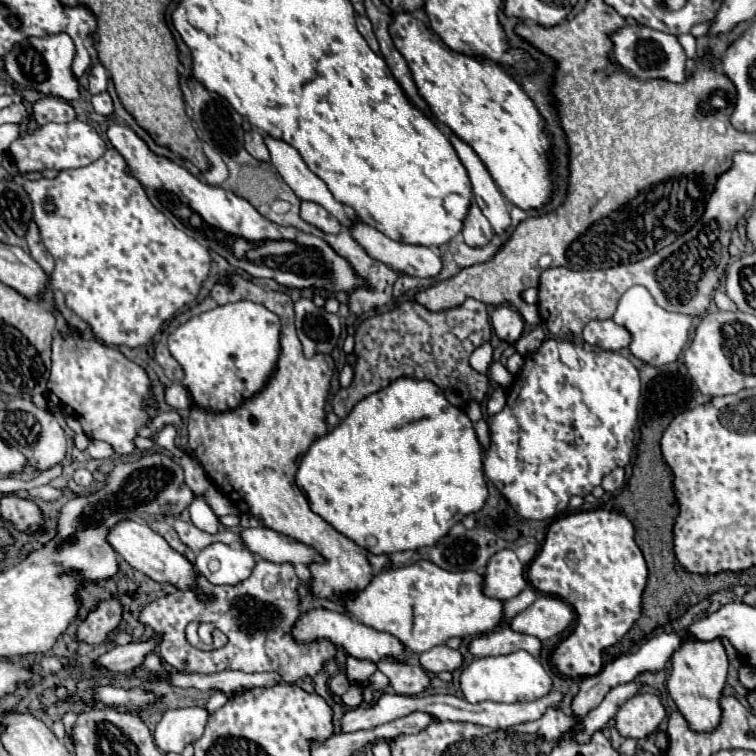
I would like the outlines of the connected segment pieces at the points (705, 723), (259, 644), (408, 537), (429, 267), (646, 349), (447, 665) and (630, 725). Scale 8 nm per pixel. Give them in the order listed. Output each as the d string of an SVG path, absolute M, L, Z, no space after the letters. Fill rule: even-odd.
M684 636L680 648L670 658L670 678L668 692L676 702L682 716L690 722L692 730L710 732L720 724L720 706L718 698L722 696L722 688L726 686L728 658L720 640L696 640L692 636Z
M268 560L256 562L250 578L242 580L240 584L234 586L214 586L204 580L204 576L196 576L196 586L188 590L176 590L172 594L166 594L154 602L150 602L144 612L140 614L140 622L148 624L154 628L154 632L162 632L164 638L160 642L160 654L162 658L174 666L180 672L198 672L198 674L214 674L222 670L240 670L240 672L278 672L284 682L292 684L298 678L304 676L316 676L326 662L334 660L336 656L336 646L328 640L312 640L312 642L296 642L292 636L292 628L296 620L300 618L300 594L298 594L298 576L292 568L292 564L274 564ZM200 594L206 594L206 600L200 598ZM190 622L202 622L202 624L212 624L220 628L228 644L218 648L218 650L198 650L186 640L186 626Z
M400 378L400 380L392 382L390 386L378 390L376 394L366 396L364 400L360 400L354 406L354 410L332 432L318 438L300 462L300 468L296 472L296 484L306 494L312 512L322 516L328 524L332 524L332 528L336 528L340 534L348 536L350 540L354 540L358 546L366 548L372 554L392 554L392 552L434 546L442 536L448 534L448 530L454 526L454 522L460 522L466 514L478 512L488 498L488 488L486 488L486 480L484 480L484 466L482 466L482 446L474 434L474 426L472 426L470 418L462 410L448 404L442 390L436 388L430 380L418 382L418 380L410 380L410 378Z
M360 222L350 230L352 238L374 258L384 262L396 272L404 272L408 276L432 278L442 270L440 256L426 246L412 246L404 242L390 240L380 230Z
M632 286L630 290L626 290L620 298L620 304L618 304L618 310L616 314L612 316L612 320L620 326L624 326L630 336L632 336L632 342L630 342L630 352L642 360L644 364L650 364L650 366L666 366L670 362L676 362L676 358L680 356L682 348L686 346L688 342L688 334L690 334L690 324L692 324L692 318L690 316L684 316L684 314L674 314L674 312L666 312L664 308L660 308L650 292L644 288L644 286Z
M434 646L420 654L420 666L430 674L440 674L444 670L454 672L462 664L462 654L448 646Z
M636 694L620 706L616 714L616 730L624 738L646 738L652 734L662 718L666 716L664 706L654 694Z

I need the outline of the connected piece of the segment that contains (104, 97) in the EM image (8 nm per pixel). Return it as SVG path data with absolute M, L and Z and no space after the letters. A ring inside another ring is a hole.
M102 92L102 94L96 94L92 96L92 106L98 114L104 114L104 116L112 116L114 114L114 106L112 106L112 98L108 92Z

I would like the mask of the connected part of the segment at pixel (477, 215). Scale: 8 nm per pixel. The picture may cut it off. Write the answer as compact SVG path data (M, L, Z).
M472 202L468 208L468 216L464 218L462 238L468 246L484 246L492 238L492 226L486 220L486 216L480 212L478 204Z

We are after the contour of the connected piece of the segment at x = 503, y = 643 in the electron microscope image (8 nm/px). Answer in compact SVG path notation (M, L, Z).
M508 624L492 630L492 632L474 636L468 642L468 652L472 656L498 656L498 654L510 654L514 650L526 650L532 656L538 656L542 646L540 646L538 638L520 634L520 632L512 630Z

